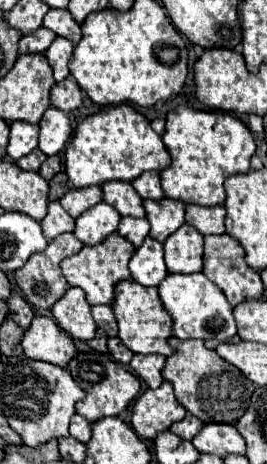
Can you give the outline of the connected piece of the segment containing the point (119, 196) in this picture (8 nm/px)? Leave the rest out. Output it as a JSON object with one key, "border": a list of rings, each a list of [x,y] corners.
{"border":[[[109,181],[103,187],[103,201],[115,207],[121,215],[129,217],[145,217],[143,199],[137,195],[131,183],[127,181]]]}

